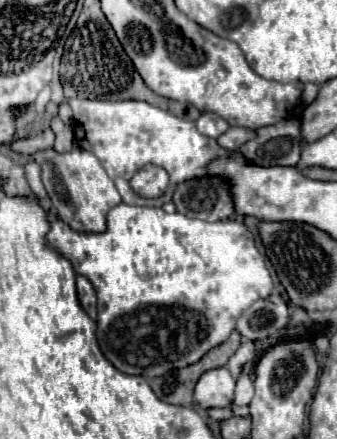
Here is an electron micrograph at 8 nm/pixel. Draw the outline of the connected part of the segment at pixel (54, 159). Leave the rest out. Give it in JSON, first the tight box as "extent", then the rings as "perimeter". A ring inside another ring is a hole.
{"extent":[32,148,122,232],"perimeter":[[[44,148],[36,150],[32,154],[32,160],[42,168],[44,188],[60,220],[64,220],[72,230],[78,232],[106,230],[106,214],[110,208],[120,204],[122,198],[94,154],[82,148],[76,148],[72,152],[56,152],[54,148]]]}

